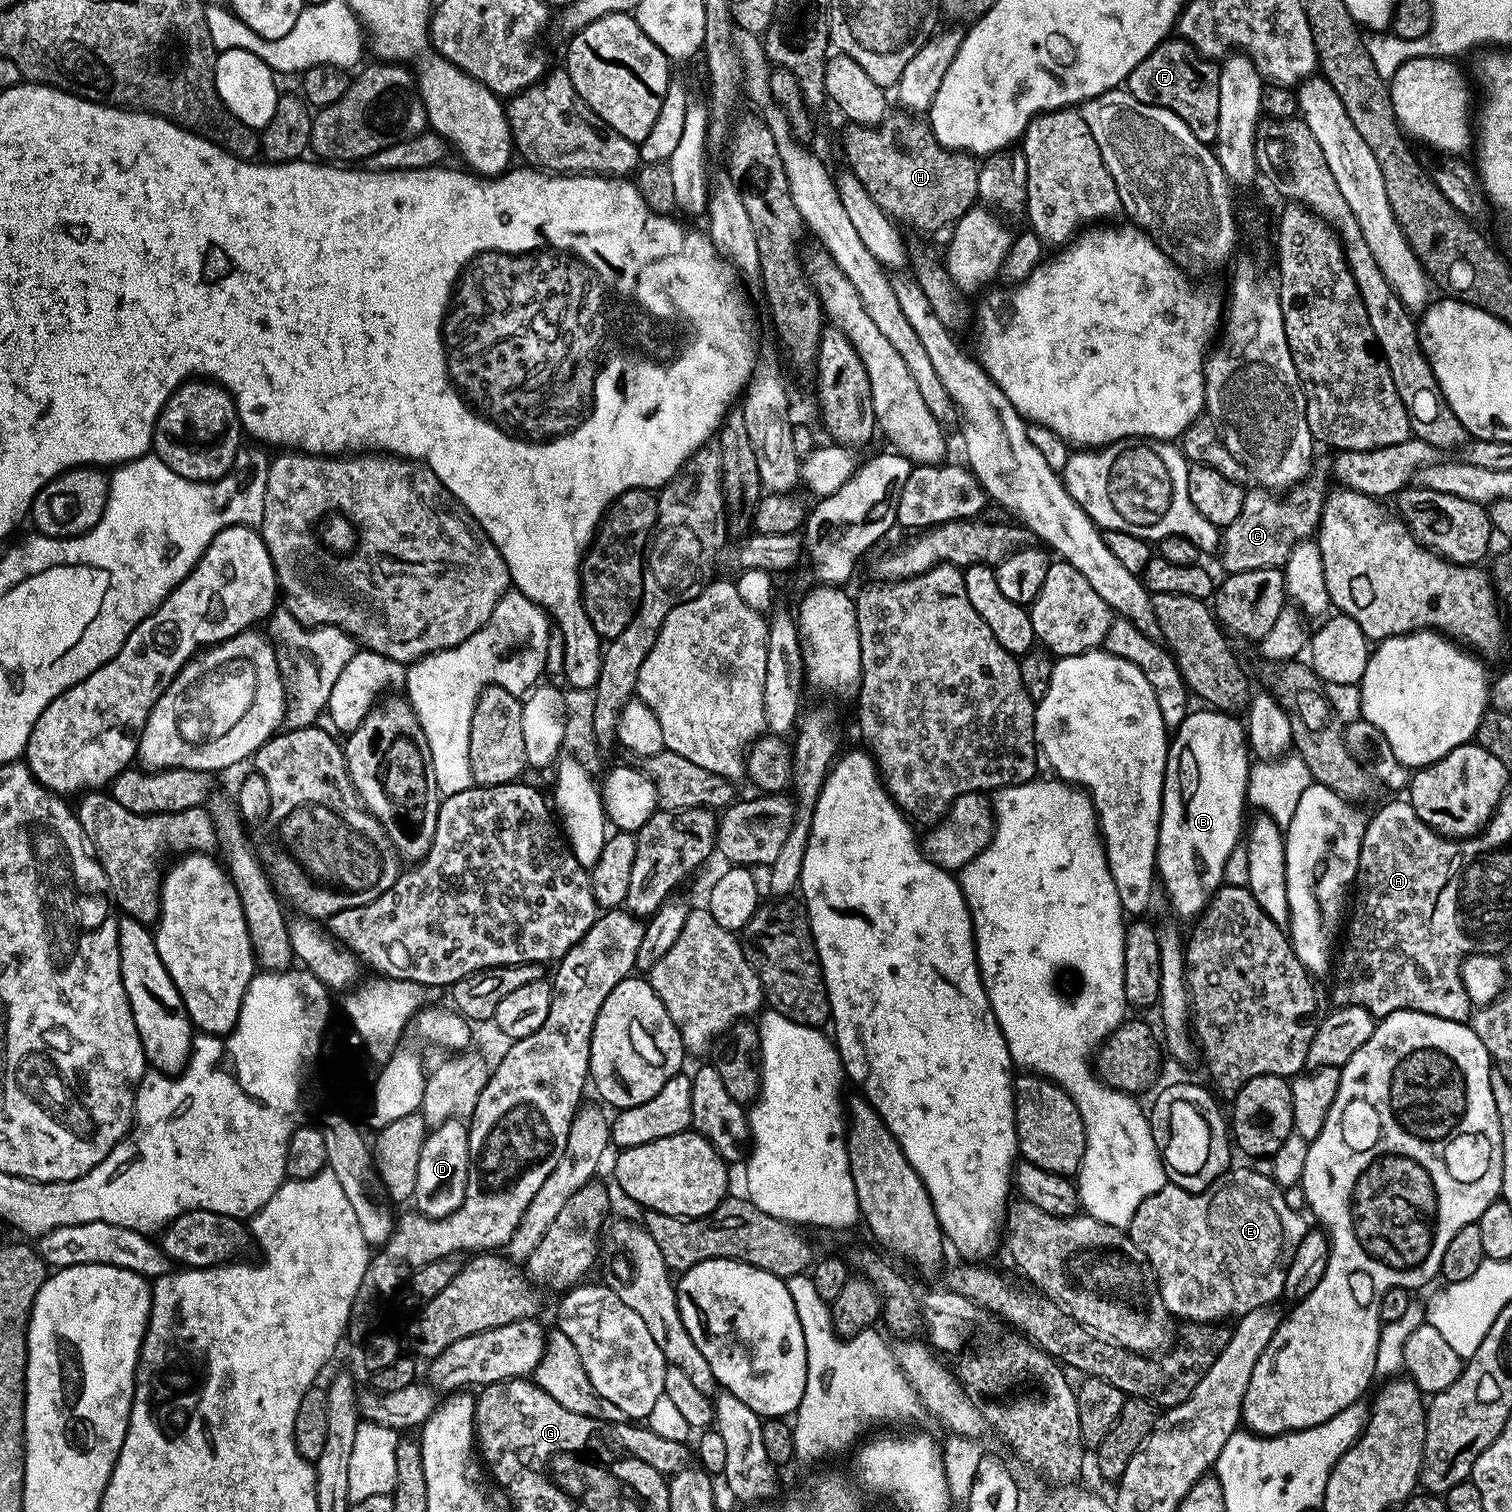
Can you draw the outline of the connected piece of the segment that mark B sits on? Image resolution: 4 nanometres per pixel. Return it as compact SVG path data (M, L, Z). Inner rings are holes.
M1204 710L1208 712L1189 711L1188 717L1175 729L1168 746L1168 761L1164 771L1164 797L1162 798L1162 810L1160 811L1160 833L1158 834L1158 850L1156 851L1156 871L1159 883L1164 883L1164 892L1168 895L1168 900L1172 903L1172 908L1180 916L1199 917L1203 912L1212 893L1224 884L1224 867L1226 858L1241 843L1242 833L1246 828L1244 820L1244 808L1248 798L1248 770L1250 767L1250 749L1248 746L1248 733L1245 725L1240 724L1235 715L1221 712L1219 710Z

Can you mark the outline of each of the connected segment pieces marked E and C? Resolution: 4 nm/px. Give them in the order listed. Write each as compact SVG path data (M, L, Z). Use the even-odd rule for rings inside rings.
M1244 1168L1241 1172L1225 1172L1204 1192L1187 1192L1176 1184L1165 1184L1158 1194L1150 1194L1138 1206L1126 1231L1150 1262L1168 1313L1184 1322L1215 1325L1223 1321L1220 1320L1223 1316L1239 1318L1252 1310L1269 1307L1283 1297L1290 1258L1294 1258L1298 1242L1310 1231L1310 1224L1302 1217L1299 1211L1286 1206L1283 1191L1271 1175L1263 1176L1252 1168ZM1218 1254L1220 1258L1228 1254L1230 1262L1218 1262Z
M1301 482L1287 493L1285 500L1279 500L1275 491L1259 486L1252 486L1244 493L1242 510L1238 513L1238 518L1230 522L1228 527L1223 529L1220 537L1220 547L1218 557L1220 564L1225 569L1225 573L1245 572L1246 570L1262 570L1263 568L1275 568L1283 565L1288 555L1292 553L1294 545L1302 540L1309 539L1319 529L1320 515L1324 509L1325 489L1320 489L1316 484Z

